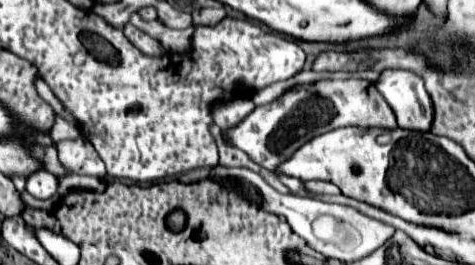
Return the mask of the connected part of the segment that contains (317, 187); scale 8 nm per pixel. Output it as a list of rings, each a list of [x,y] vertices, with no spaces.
[[[309,181],[305,185],[313,193],[339,193],[339,189],[333,183],[329,183],[329,181]]]

